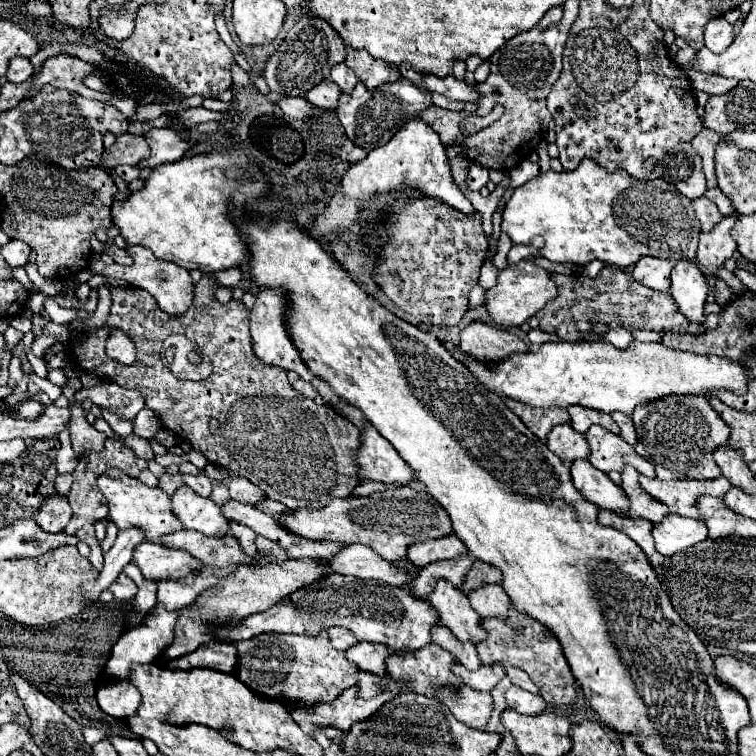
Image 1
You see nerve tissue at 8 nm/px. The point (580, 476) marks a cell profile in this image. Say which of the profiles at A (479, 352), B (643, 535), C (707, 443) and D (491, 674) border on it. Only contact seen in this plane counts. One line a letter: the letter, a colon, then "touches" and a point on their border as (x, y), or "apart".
A: apart
B: touches (614, 512)
C: apart
D: apart

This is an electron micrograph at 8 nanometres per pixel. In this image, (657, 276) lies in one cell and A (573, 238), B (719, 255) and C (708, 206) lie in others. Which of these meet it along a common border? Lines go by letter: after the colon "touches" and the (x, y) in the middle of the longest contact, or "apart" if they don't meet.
A: touches (653, 257)
B: apart
C: apart

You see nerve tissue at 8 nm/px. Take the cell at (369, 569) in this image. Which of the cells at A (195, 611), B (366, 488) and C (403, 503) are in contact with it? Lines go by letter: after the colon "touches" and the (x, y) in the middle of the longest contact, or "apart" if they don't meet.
A: touches (328, 566)
B: apart
C: touches (372, 550)

